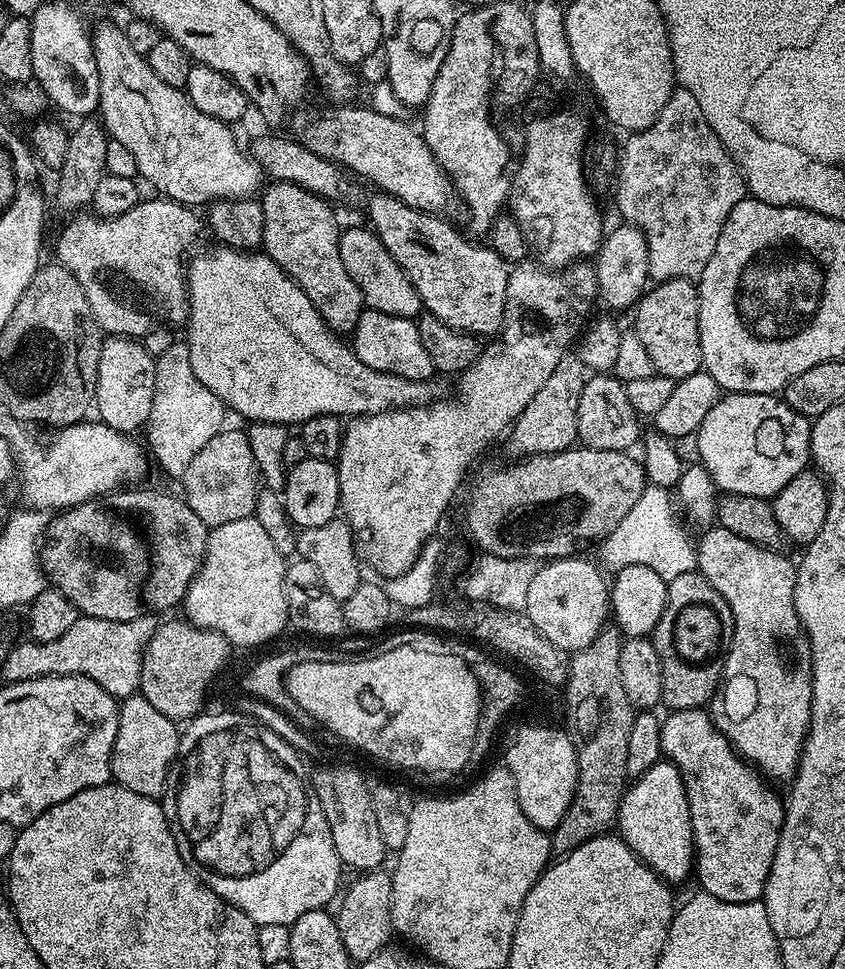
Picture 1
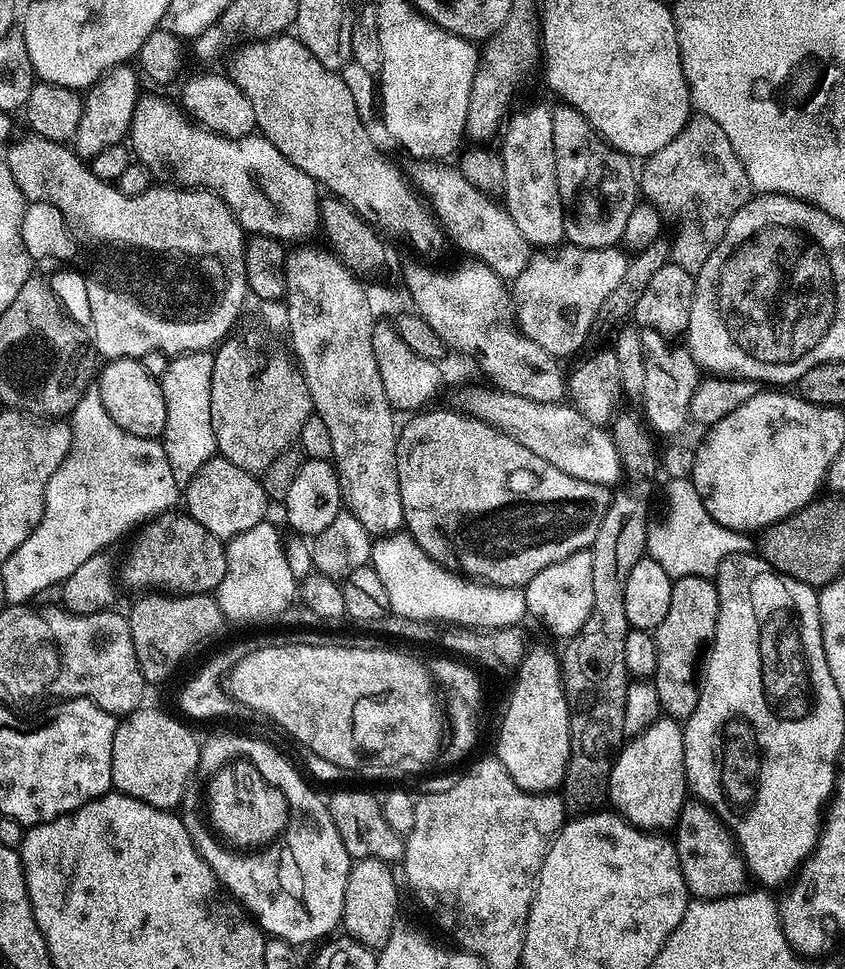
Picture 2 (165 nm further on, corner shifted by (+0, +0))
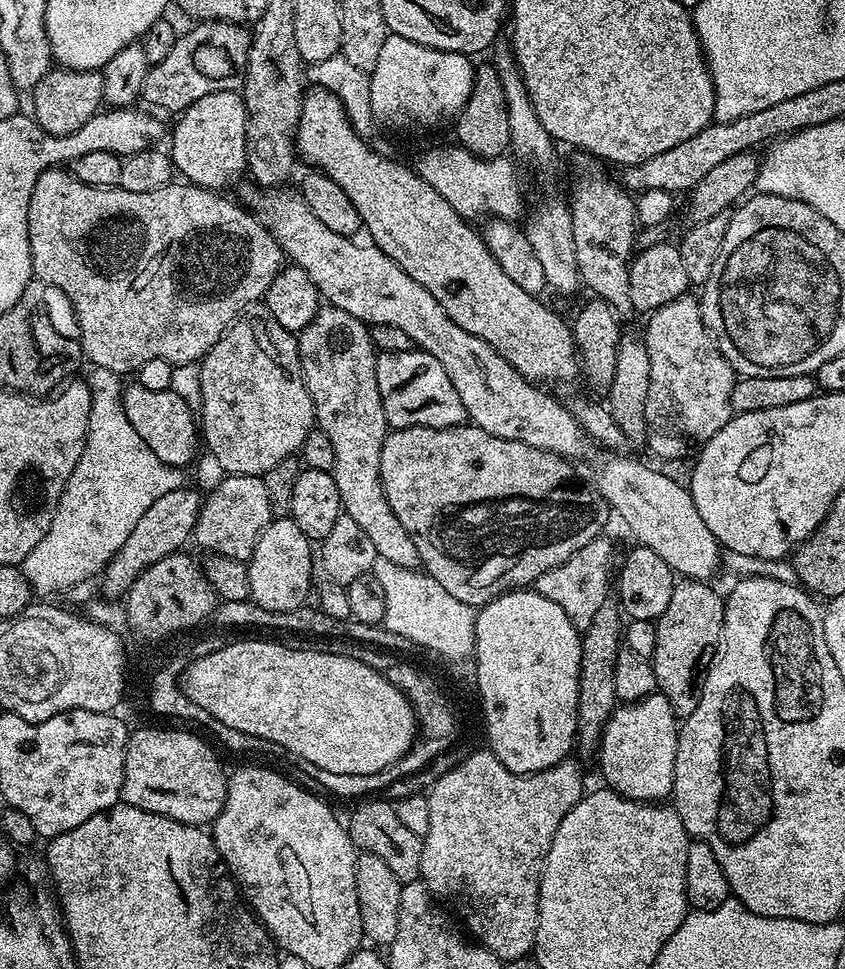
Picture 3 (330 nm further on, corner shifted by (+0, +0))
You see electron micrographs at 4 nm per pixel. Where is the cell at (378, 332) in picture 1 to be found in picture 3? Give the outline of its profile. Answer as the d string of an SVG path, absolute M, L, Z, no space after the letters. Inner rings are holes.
M380 352L376 357L376 377L389 429L414 426L453 428L468 420L462 398L458 398L458 390L454 390L454 382L450 382L446 370L442 370L442 362L429 352Z

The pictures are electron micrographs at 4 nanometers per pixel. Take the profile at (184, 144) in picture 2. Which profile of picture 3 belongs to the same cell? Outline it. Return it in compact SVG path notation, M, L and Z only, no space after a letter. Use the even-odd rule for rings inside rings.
M280 186L275 190L256 190L258 192L248 192L244 196L243 203L247 205L249 209L254 213L257 220L267 228L268 232L278 242L278 246L284 252L285 257L295 267L301 268L308 272L310 282L314 282L314 286L320 291L321 297L331 307L341 308L346 310L346 314L354 314L354 318L363 320L365 324L373 326L376 324L389 324L390 326L396 326L401 329L407 337L412 338L415 347L422 352L429 352L434 358L438 358L438 362L442 362L442 370L446 370L446 375L450 377L450 382L454 382L454 390L458 390L458 398L462 398L462 406L466 410L468 420L475 424L476 427L486 430L490 434L494 434L498 438L506 438L507 440L513 440L514 442L522 442L526 446L534 446L538 450L543 452L552 452L555 456L563 456L565 458L573 458L584 448L584 440L586 441L586 433L583 428L580 427L580 423L572 417L571 411L567 407L564 408L558 404L552 397L546 396L544 393L539 392L539 387L534 386L533 381L528 380L518 370L514 370L514 366L510 366L510 362L506 362L502 357L497 354L490 345L482 339L480 336L470 334L466 330L462 330L462 326L458 326L458 322L454 322L450 318L450 314L446 314L446 310L442 310L442 306L438 306L438 302L434 298L434 294L430 294L430 290L426 290L426 286L418 286L418 282L414 282L414 278L410 278L410 274L406 274L406 270L402 270L402 266L398 266L398 262L394 262L391 258L386 255L381 248L377 248L375 244L371 242L365 242L365 244L355 244L355 239L347 236L339 236L334 234L330 230L326 230L326 226L322 226L322 222L318 222L318 218L314 218L314 214L310 214L310 206L306 206L303 196L300 195L299 191L293 190L292 192L288 189L288 186Z

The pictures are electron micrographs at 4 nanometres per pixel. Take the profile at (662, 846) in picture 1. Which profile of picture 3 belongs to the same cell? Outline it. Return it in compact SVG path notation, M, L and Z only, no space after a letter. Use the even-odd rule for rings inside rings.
M651 694L632 703L617 707L608 719L604 735L600 738L600 772L604 775L603 783L617 792L625 800L637 802L664 802L671 797L674 762L676 761L676 737L678 735L678 717L673 712L665 696Z

